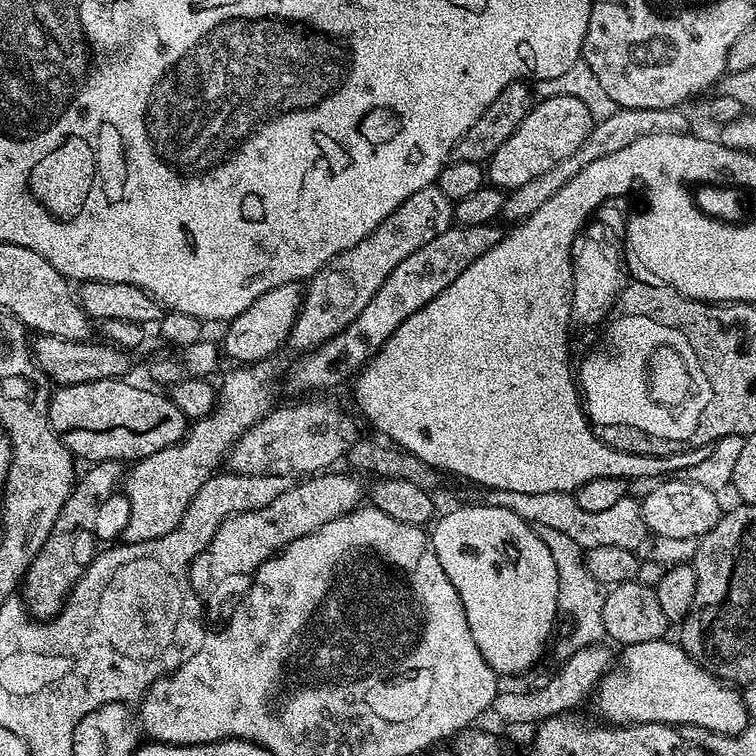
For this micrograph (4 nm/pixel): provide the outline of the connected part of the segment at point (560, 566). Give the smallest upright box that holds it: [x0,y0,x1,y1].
[535,524,606,662]

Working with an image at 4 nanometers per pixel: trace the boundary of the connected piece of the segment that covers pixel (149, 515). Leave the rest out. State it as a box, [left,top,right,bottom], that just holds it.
[122,359,277,544]

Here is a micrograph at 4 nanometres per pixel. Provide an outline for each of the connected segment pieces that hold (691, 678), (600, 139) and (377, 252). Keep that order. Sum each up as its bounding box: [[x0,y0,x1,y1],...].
[[594,638,748,736],[503,108,688,222],[287,188,453,354]]

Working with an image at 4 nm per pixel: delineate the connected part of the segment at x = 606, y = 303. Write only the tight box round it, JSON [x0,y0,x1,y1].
[572,218,630,328]

